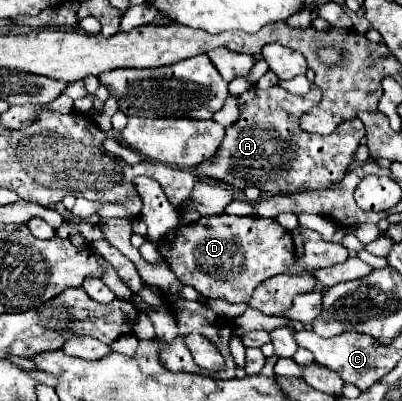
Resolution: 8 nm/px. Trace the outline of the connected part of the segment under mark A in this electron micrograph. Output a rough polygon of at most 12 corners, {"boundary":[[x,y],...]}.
{"boundary":[[274,86],[240,94],[202,178],[290,194],[332,188],[364,136],[360,118],[318,136],[320,104]]}

